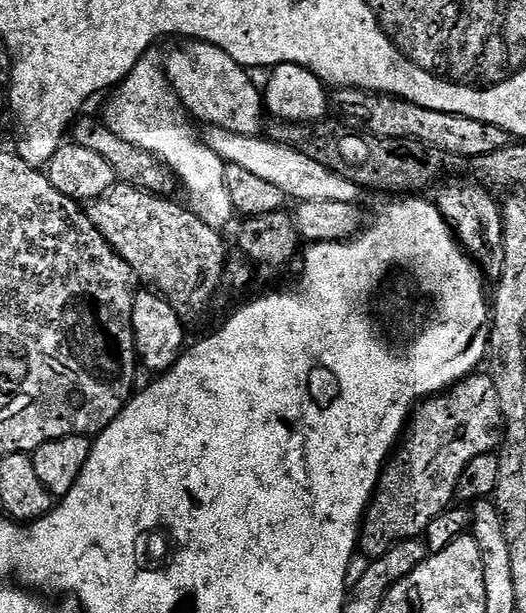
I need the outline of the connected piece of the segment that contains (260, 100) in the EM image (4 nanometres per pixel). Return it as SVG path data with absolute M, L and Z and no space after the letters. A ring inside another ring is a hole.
M187 42L184 45L184 48L173 49L167 60L165 56L167 81L179 97L180 105L196 121L204 120L204 125L242 136L260 135L265 117L264 93L259 84L257 86L251 81L252 73L233 62L233 58L217 46L202 42Z

